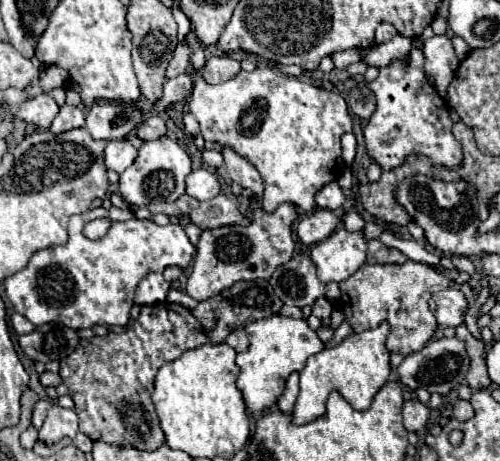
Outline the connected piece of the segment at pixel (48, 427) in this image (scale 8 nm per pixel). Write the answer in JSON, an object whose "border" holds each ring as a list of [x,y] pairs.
{"border":[[[53,405],[45,417],[43,427],[39,429],[39,439],[47,445],[57,443],[63,437],[75,437],[77,433],[77,413],[73,409],[63,409]]]}

